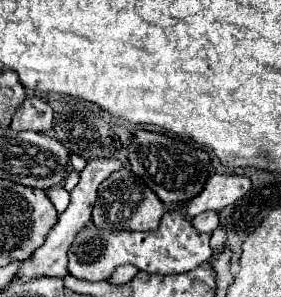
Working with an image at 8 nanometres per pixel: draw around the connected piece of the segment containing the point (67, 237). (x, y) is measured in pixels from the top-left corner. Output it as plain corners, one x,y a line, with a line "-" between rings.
95,159
89,161
87,167
81,171
81,179
77,183
77,187
71,191
71,202
67,209
58,215
55,227
49,231
47,241
43,243
43,247
39,247
31,259
27,259
17,277
21,277
23,281
31,279
31,277
39,277
39,275
53,275
53,277
65,277
67,275
67,251
75,239
75,235
87,225
91,220
92,210
97,199
97,187
101,185
101,181
105,181
113,171
115,163
109,159

